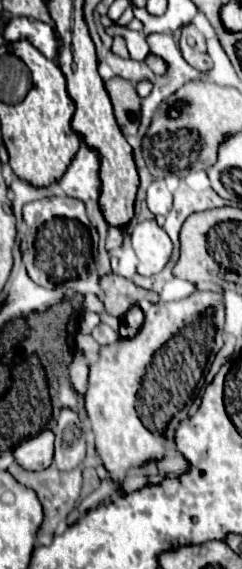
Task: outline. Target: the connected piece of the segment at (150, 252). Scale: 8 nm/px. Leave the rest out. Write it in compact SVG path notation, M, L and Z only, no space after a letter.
M144 220L136 224L132 232L132 248L138 256L138 274L154 276L162 272L172 256L172 240L156 220Z

